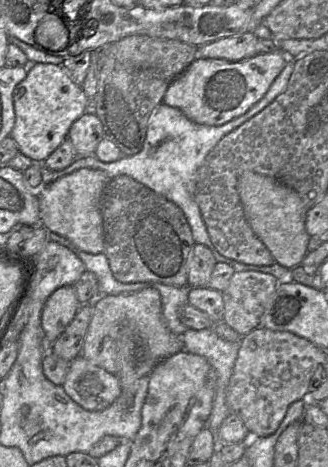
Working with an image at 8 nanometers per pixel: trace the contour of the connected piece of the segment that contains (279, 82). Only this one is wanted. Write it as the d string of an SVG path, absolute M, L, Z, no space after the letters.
M294 60L287 62L280 72L280 74L273 81L265 95L254 104L243 115L221 125L208 126L197 124L189 120L179 109L169 107L163 103L157 105L148 121L146 138L142 150L133 156L122 156L115 162L105 163L98 160L94 154L87 157L77 157L72 164L63 170L53 171L47 169L41 164L41 178L43 185L72 173L81 168L90 168L94 170L101 170L110 178L119 175L127 175L135 179L137 182L145 185L158 195L163 196L167 200L175 203L184 213L187 222L191 228L193 239L198 244L207 246L214 255L218 263L228 264L234 268L235 272L244 271L260 271L271 274L277 279L282 278L289 271L289 269L274 263L270 266L256 266L247 265L235 260L229 259L221 255L214 247L210 236L208 234L206 225L202 218L199 206L194 200L196 191L197 172L202 165L208 153L218 144L218 142L228 133L235 130L247 120L255 116L270 104L279 94L281 94L289 81L294 68Z

